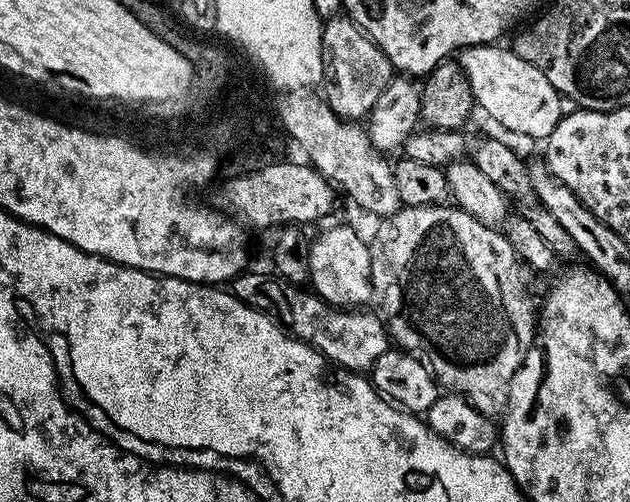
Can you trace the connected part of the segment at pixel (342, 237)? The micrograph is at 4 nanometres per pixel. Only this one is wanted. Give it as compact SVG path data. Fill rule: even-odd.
M329 227L316 240L309 244L310 249L310 275L308 282L312 290L316 291L322 299L329 302L330 307L343 307L346 309L361 309L372 299L375 299L375 284L371 273L371 253L369 243L361 240L361 235L353 227Z

